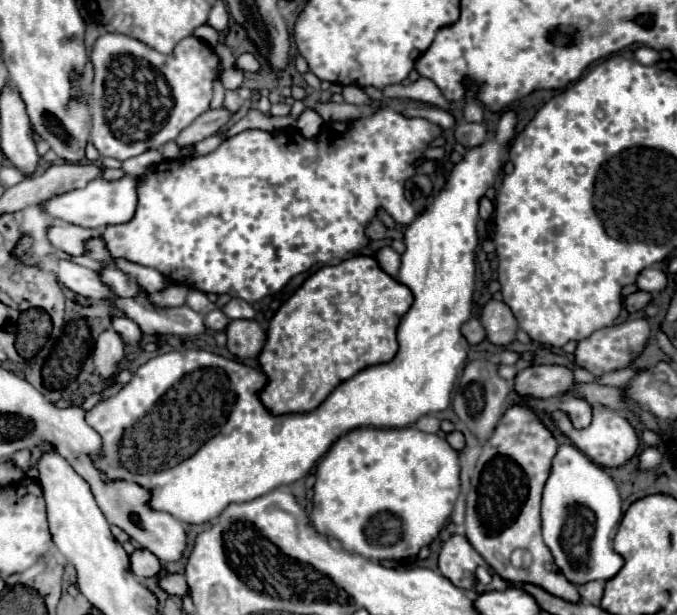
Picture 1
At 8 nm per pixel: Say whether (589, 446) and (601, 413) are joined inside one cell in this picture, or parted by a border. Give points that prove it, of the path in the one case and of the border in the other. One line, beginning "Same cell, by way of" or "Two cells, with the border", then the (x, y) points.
Same cell, by way of (597, 430)

